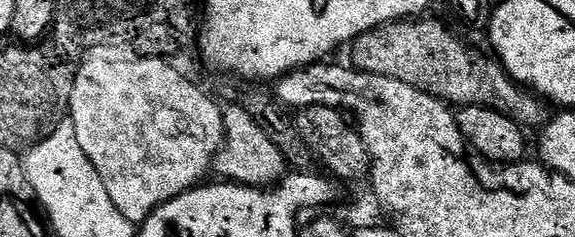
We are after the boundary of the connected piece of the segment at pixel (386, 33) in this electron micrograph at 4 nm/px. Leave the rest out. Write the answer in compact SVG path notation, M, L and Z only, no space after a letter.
M427 18L392 21L360 35L350 48L350 66L370 75L405 81L405 85L413 85L413 89L429 93L433 98L456 108L492 107L494 111L508 115L524 129L542 129L550 122L553 118L552 108L534 91L516 83L498 59L474 51L445 24Z

